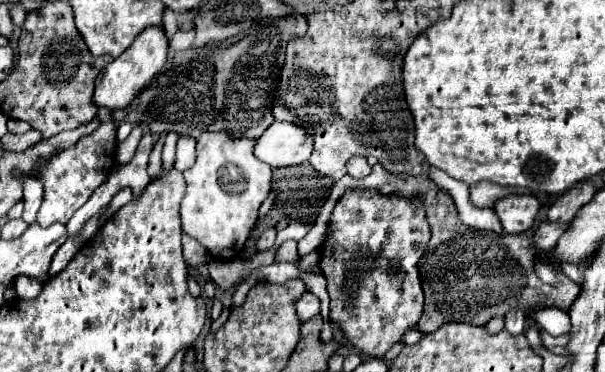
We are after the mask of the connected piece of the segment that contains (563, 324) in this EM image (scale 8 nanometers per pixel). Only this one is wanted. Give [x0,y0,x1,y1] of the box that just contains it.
[533,307,571,335]

